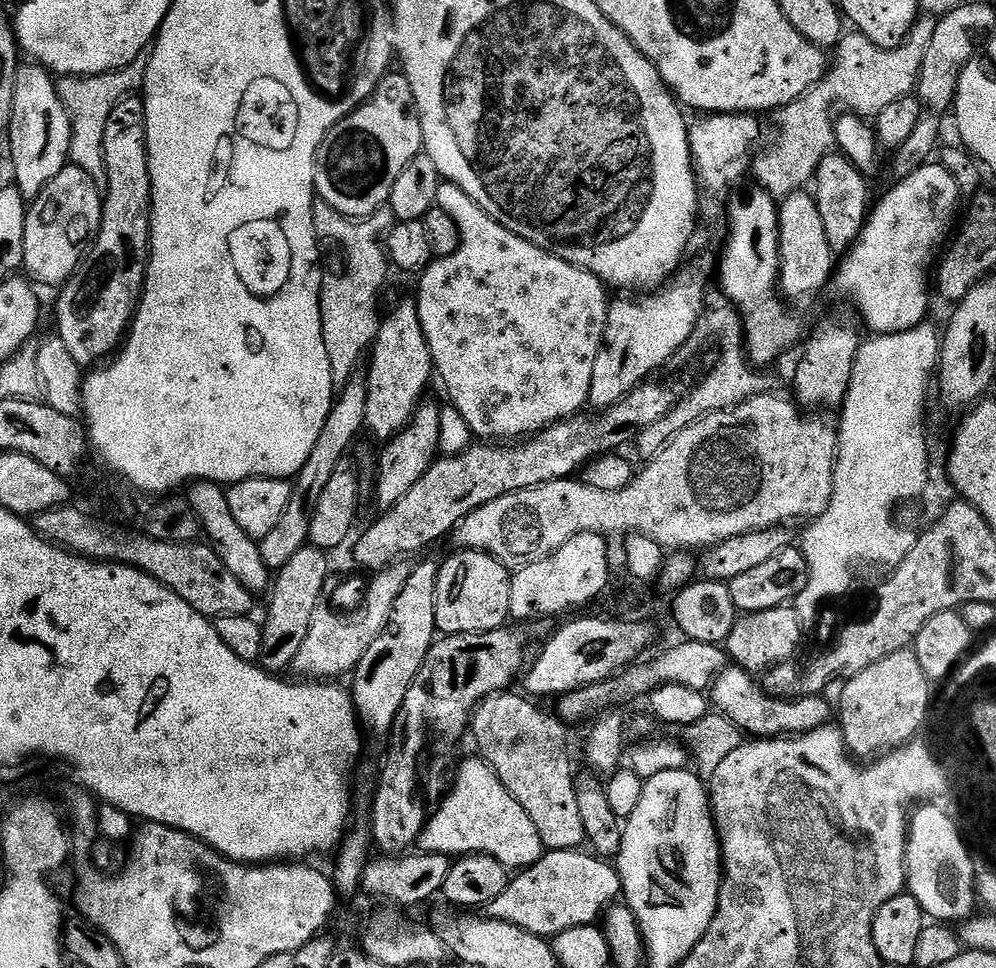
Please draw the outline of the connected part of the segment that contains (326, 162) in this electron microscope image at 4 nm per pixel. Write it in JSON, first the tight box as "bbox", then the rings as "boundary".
{"bbox":[316,74,424,217],"boundary":[[[389,74],[377,84],[363,106],[355,108],[346,119],[339,120],[326,134],[322,146],[316,152],[317,197],[344,216],[370,217],[387,205],[390,190],[394,190],[394,182],[398,182],[398,174],[402,174],[402,170],[406,170],[406,166],[410,166],[410,162],[421,155],[423,146],[424,135],[410,82],[403,74]]]}

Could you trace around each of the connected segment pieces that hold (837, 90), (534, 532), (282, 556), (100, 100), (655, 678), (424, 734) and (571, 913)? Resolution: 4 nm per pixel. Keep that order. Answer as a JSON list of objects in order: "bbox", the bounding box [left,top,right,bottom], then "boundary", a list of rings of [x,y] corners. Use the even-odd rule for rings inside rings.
[{"bbox":[754,14,936,198],"boundary":[[[924,14],[917,19],[916,25],[908,31],[908,39],[897,48],[880,48],[861,34],[861,32],[852,30],[841,39],[838,47],[835,49],[834,63],[829,67],[814,86],[806,90],[794,102],[790,102],[786,107],[779,109],[780,133],[776,136],[776,141],[765,150],[764,153],[757,155],[754,160],[754,172],[756,168],[755,183],[759,187],[767,190],[773,198],[783,198],[801,191],[804,184],[815,177],[819,168],[819,163],[828,153],[833,151],[836,142],[836,125],[834,123],[834,113],[837,111],[836,104],[841,104],[841,109],[849,113],[865,118],[875,118],[886,106],[893,102],[898,102],[898,98],[913,95],[916,87],[916,79],[922,66],[922,58],[926,54],[926,46],[930,46],[930,38],[934,38],[934,26],[936,20],[931,15]]]},{"bbox":[454,392,838,570],"boundary":[[[764,392],[761,396],[751,396],[748,400],[736,404],[732,408],[725,408],[722,412],[712,412],[708,416],[696,420],[688,428],[683,428],[665,448],[659,449],[656,455],[647,461],[648,468],[644,468],[633,475],[630,486],[622,490],[594,490],[594,486],[584,483],[580,478],[569,478],[567,480],[555,480],[539,484],[526,490],[518,490],[514,494],[506,494],[502,498],[494,498],[494,502],[486,502],[478,510],[471,512],[464,517],[454,529],[456,536],[455,547],[460,550],[471,550],[474,552],[484,552],[487,556],[492,556],[496,560],[501,560],[509,570],[519,570],[528,564],[538,562],[542,558],[551,556],[558,551],[570,538],[574,538],[583,532],[620,532],[619,534],[631,534],[641,532],[644,536],[654,538],[666,550],[707,550],[713,544],[720,544],[723,540],[734,538],[738,534],[750,534],[758,530],[767,528],[779,528],[791,525],[791,520],[811,521],[813,518],[822,515],[827,510],[828,504],[832,501],[832,491],[834,490],[834,474],[836,473],[836,454],[838,451],[838,424],[831,415],[820,410],[804,411],[795,399],[780,396],[776,392]]]},{"bbox":[258,375,368,570],"boundary":[[[363,375],[352,377],[352,383],[335,397],[330,414],[326,418],[326,426],[322,426],[322,434],[318,434],[318,442],[314,442],[314,450],[310,450],[310,458],[306,458],[306,466],[294,478],[290,506],[286,506],[286,514],[278,518],[278,526],[270,530],[258,542],[262,550],[262,562],[273,570],[279,570],[298,554],[308,544],[310,522],[314,522],[314,510],[318,510],[318,498],[322,498],[322,490],[326,490],[326,482],[330,482],[338,462],[342,462],[349,455],[348,447],[356,440],[359,432],[365,431],[366,394],[368,386]]]},{"bbox":[56,55,148,170],"boundary":[[[142,55],[130,66],[119,68],[97,76],[61,76],[56,80],[56,89],[64,103],[64,109],[72,117],[72,145],[70,160],[73,165],[85,170],[91,169],[92,140],[103,141],[106,134],[106,122],[118,101],[135,93],[144,83],[144,75],[148,69],[148,56]]]},{"bbox":[559,639,729,726],"boundary":[[[685,639],[683,643],[678,645],[677,648],[670,649],[669,652],[662,653],[657,660],[652,660],[649,664],[633,663],[628,667],[630,669],[626,672],[621,671],[615,678],[609,678],[600,684],[591,684],[585,688],[579,688],[559,697],[559,719],[563,720],[565,725],[568,726],[580,724],[583,720],[588,722],[620,706],[616,704],[624,704],[627,700],[636,700],[639,696],[647,698],[652,695],[655,688],[661,688],[664,684],[681,684],[682,686],[690,686],[690,690],[707,693],[713,682],[719,678],[721,672],[729,667],[728,653],[718,644],[694,642],[690,639]]]},{"bbox":[370,626,528,856],"boundary":[[[505,626],[502,628],[495,628],[489,632],[479,632],[479,634],[458,634],[457,636],[445,636],[441,635],[439,639],[433,643],[432,648],[426,654],[426,662],[422,662],[422,670],[418,670],[418,674],[414,678],[414,682],[410,686],[410,690],[406,694],[406,702],[402,706],[402,710],[396,715],[396,723],[390,733],[390,741],[392,745],[388,748],[388,753],[384,756],[384,769],[380,772],[380,781],[376,784],[376,797],[372,800],[372,824],[370,823],[370,840],[373,845],[376,844],[381,849],[379,850],[383,855],[386,856],[399,856],[407,853],[409,850],[417,847],[420,835],[424,832],[424,826],[426,823],[426,811],[424,812],[425,801],[422,799],[422,788],[418,783],[418,776],[416,780],[416,767],[420,764],[420,755],[424,752],[424,743],[428,740],[428,735],[433,732],[436,736],[445,736],[448,740],[456,740],[460,735],[469,731],[472,723],[472,716],[476,713],[476,707],[484,701],[488,696],[494,696],[497,692],[506,692],[513,687],[512,683],[517,680],[521,675],[522,669],[525,667],[524,664],[524,647],[528,644],[528,636],[523,632],[523,627],[520,626]]]},{"bbox":[486,850,622,938],"boundary":[[[588,850],[545,851],[538,863],[517,871],[509,879],[506,890],[486,905],[487,915],[545,938],[574,926],[596,924],[622,896],[620,872],[608,864],[611,863],[607,859]]]}]

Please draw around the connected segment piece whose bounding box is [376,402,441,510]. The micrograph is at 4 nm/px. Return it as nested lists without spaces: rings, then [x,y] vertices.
[[[421,403],[412,415],[412,423],[387,444],[380,452],[380,465],[376,468],[376,504],[380,510],[398,506],[398,501],[430,470],[440,452],[440,409],[441,405]]]

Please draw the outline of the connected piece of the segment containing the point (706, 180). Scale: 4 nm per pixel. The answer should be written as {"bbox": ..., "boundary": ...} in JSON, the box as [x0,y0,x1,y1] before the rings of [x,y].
{"bbox":[688,114,760,192],"boundary":[[[708,114],[697,124],[691,125],[688,133],[688,141],[692,147],[692,158],[694,161],[694,171],[701,189],[709,188],[712,192],[724,192],[731,184],[736,184],[744,176],[744,171],[749,171],[754,160],[752,147],[756,144],[756,139],[760,136],[760,124],[755,115],[752,114]]]}

